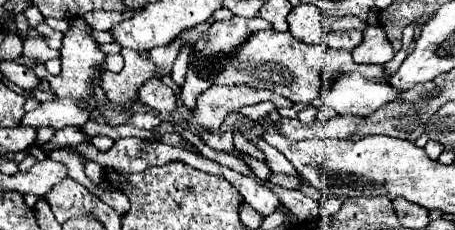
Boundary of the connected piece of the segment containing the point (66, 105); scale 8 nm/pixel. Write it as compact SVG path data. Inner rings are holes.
M82 17L70 21L70 29L64 33L62 49L60 49L62 71L58 77L50 75L50 79L48 79L50 89L52 89L56 99L48 101L48 103L40 103L38 109L26 113L20 123L32 125L32 127L50 125L54 129L62 129L66 125L82 127L88 119L94 119L98 113L108 109L108 99L106 99L106 93L100 85L100 77L104 73L106 53L100 51L100 43L92 37L92 31L94 29ZM80 101L86 101L88 107L80 107Z

